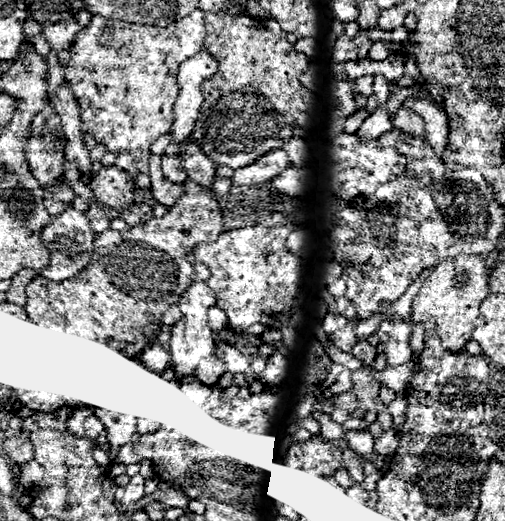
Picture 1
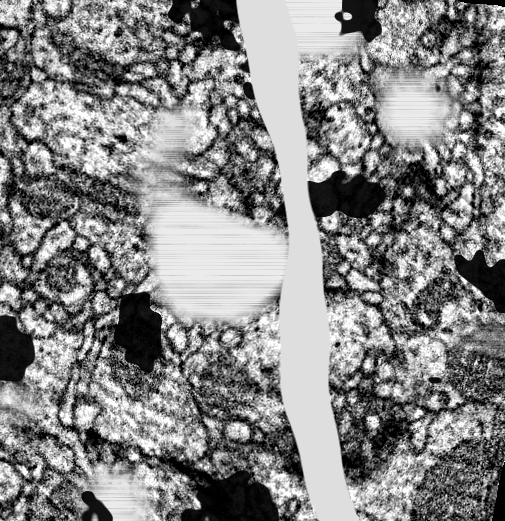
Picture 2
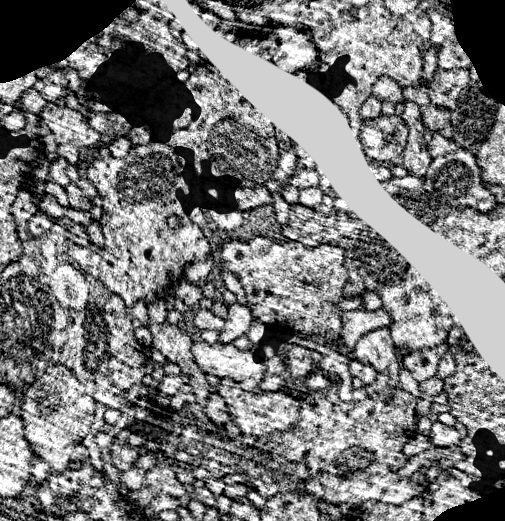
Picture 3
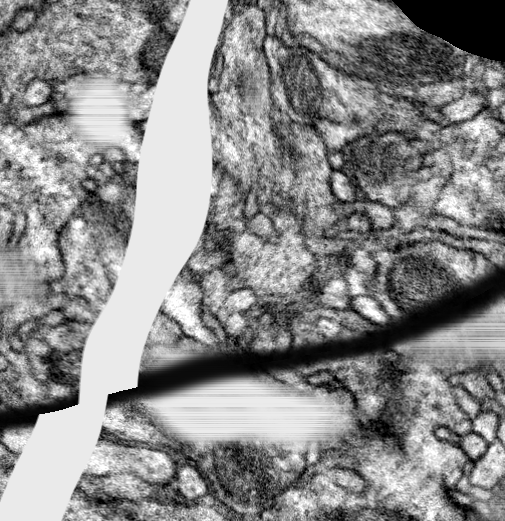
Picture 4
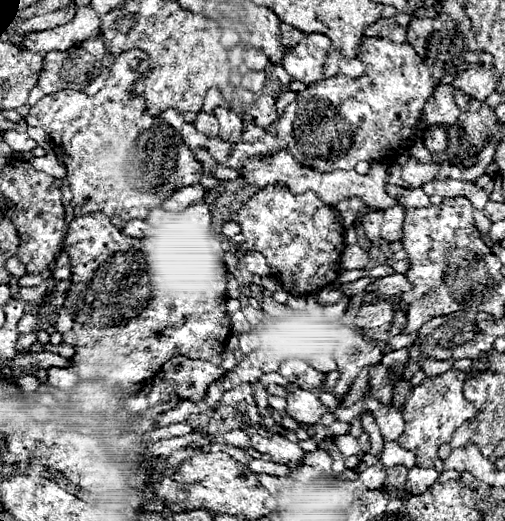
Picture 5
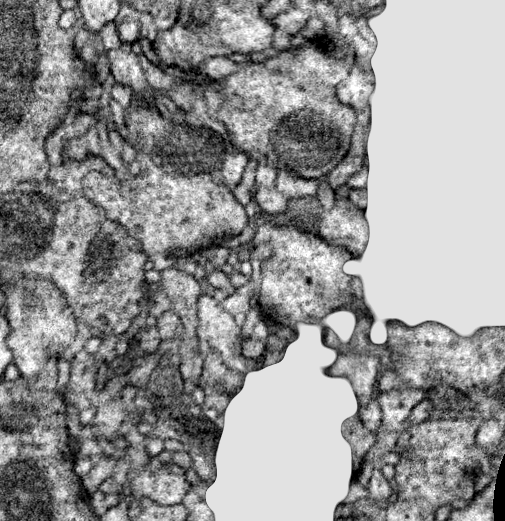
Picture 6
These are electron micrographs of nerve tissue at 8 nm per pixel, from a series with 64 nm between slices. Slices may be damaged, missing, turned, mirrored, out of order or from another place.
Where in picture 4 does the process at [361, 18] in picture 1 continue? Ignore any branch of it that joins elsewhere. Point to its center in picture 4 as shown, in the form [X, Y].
[475, 448]

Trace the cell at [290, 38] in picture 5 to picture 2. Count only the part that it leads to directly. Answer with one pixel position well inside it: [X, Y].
[9, 265]

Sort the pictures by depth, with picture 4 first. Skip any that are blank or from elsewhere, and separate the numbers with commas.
4, 2, 3, 6, 1, 5

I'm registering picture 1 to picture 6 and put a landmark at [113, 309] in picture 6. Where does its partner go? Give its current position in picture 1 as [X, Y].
[371, 291]

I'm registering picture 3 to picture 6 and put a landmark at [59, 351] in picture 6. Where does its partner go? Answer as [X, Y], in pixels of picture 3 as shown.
[82, 430]

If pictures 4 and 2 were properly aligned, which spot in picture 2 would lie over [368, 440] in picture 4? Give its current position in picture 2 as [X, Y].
[373, 446]

